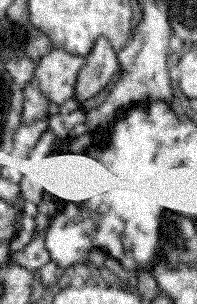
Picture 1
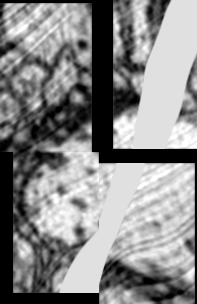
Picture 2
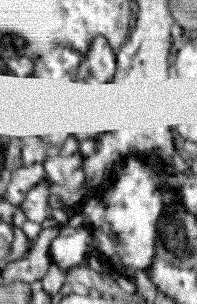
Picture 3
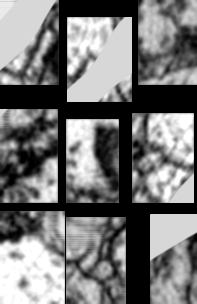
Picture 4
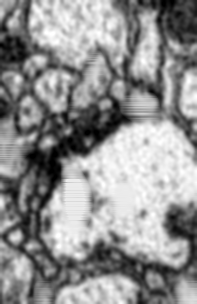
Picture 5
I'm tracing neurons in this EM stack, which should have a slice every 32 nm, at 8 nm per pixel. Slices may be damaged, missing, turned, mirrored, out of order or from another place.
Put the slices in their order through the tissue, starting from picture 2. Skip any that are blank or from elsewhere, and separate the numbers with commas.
2, 5, 4, 1, 3

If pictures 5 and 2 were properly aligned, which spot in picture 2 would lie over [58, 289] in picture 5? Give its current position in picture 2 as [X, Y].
[53, 273]

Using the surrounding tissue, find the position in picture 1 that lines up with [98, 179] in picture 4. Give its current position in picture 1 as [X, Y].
[161, 258]

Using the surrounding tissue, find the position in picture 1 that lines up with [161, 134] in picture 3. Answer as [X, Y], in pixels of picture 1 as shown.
[164, 92]

